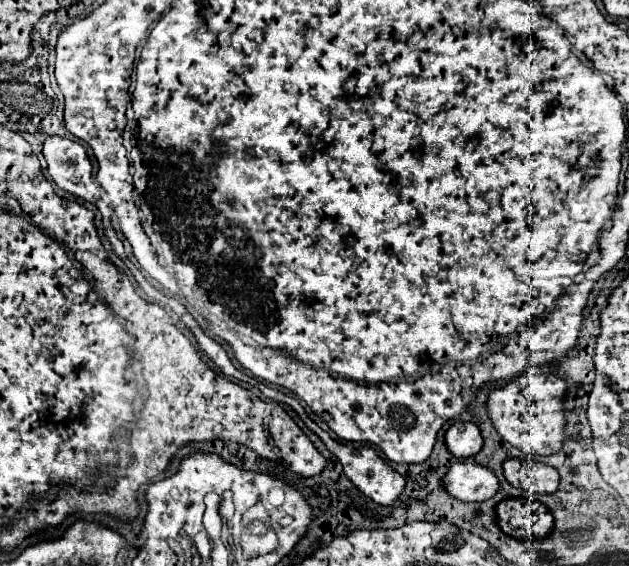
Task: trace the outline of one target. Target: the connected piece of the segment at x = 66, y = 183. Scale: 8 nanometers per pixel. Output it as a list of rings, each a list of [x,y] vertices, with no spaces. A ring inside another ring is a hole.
[[[49,136],[43,144],[43,156],[51,180],[65,192],[90,203],[99,200],[99,188],[91,176],[91,162],[87,150],[69,138]]]

